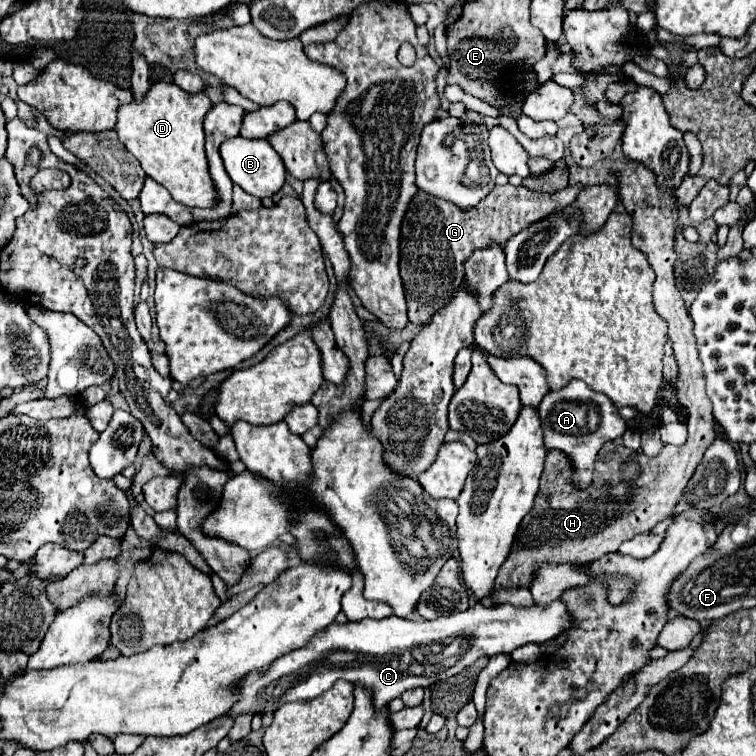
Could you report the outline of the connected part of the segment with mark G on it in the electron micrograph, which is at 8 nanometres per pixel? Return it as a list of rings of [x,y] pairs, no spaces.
[[[576,183],[556,193],[540,193],[524,185],[496,185],[478,207],[468,211],[420,191],[402,221],[400,245],[400,275],[406,289],[410,321],[424,325],[442,305],[450,301],[464,281],[464,263],[474,249],[490,245],[490,241],[502,241],[504,245],[514,233],[518,233],[518,229],[540,221],[546,213],[550,213],[550,209],[570,205],[584,189],[586,185]]]

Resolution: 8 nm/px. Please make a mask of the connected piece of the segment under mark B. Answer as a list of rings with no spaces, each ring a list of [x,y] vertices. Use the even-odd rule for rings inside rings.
[[[230,137],[220,145],[220,155],[224,161],[224,167],[230,175],[230,179],[240,185],[246,193],[252,193],[254,197],[272,197],[278,193],[284,185],[284,163],[280,155],[272,149],[268,139],[246,139],[246,137]]]

